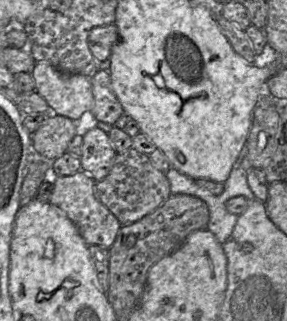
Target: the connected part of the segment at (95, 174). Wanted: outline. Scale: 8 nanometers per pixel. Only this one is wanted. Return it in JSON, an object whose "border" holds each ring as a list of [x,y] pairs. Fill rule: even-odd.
{"border":[[[95,127],[83,136],[81,170],[96,182],[105,178],[111,171],[117,152],[109,134]]]}

